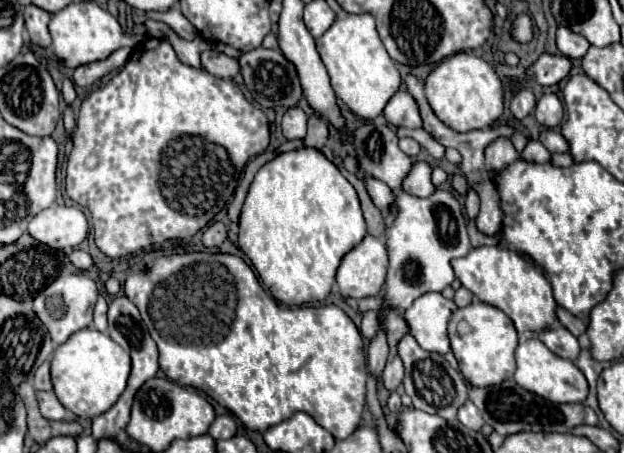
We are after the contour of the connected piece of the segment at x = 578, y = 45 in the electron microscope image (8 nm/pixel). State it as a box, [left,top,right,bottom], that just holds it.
[557,27,589,59]

